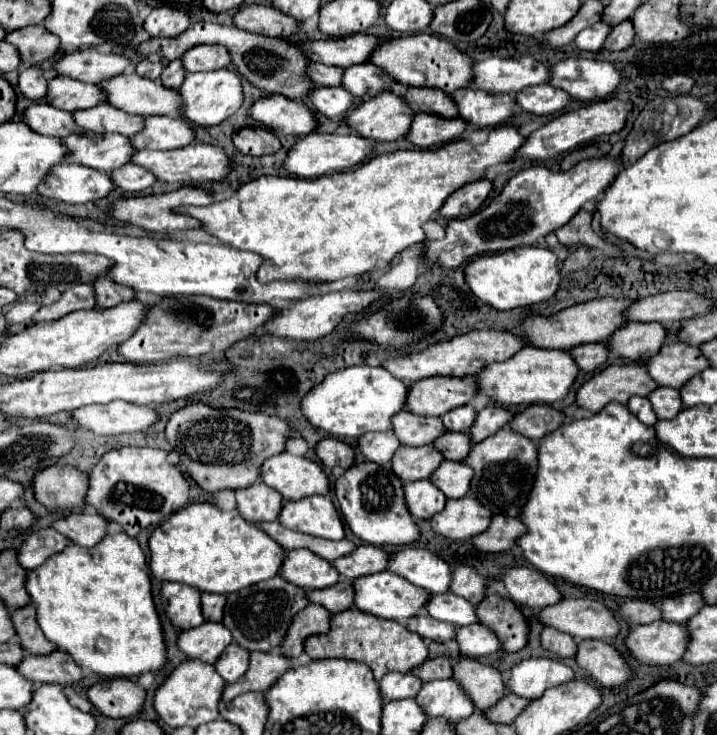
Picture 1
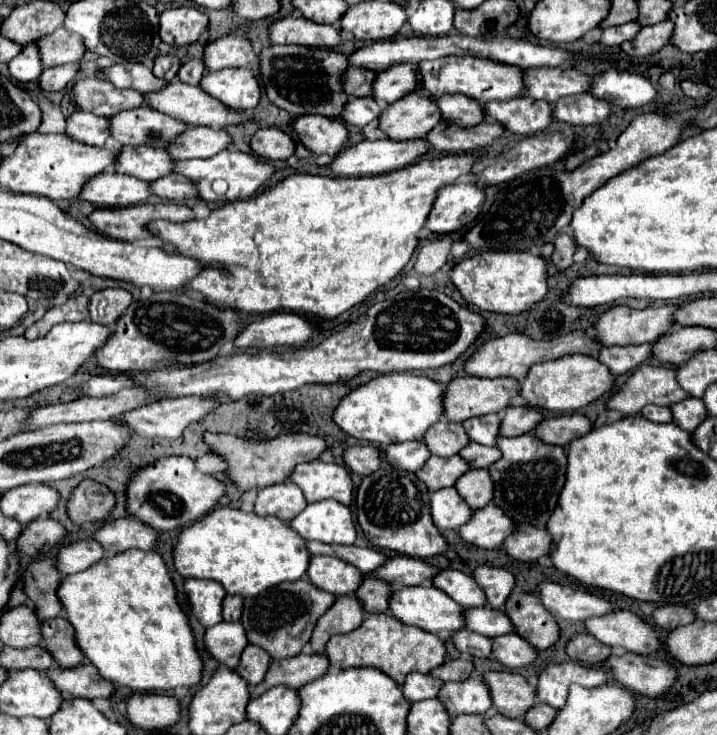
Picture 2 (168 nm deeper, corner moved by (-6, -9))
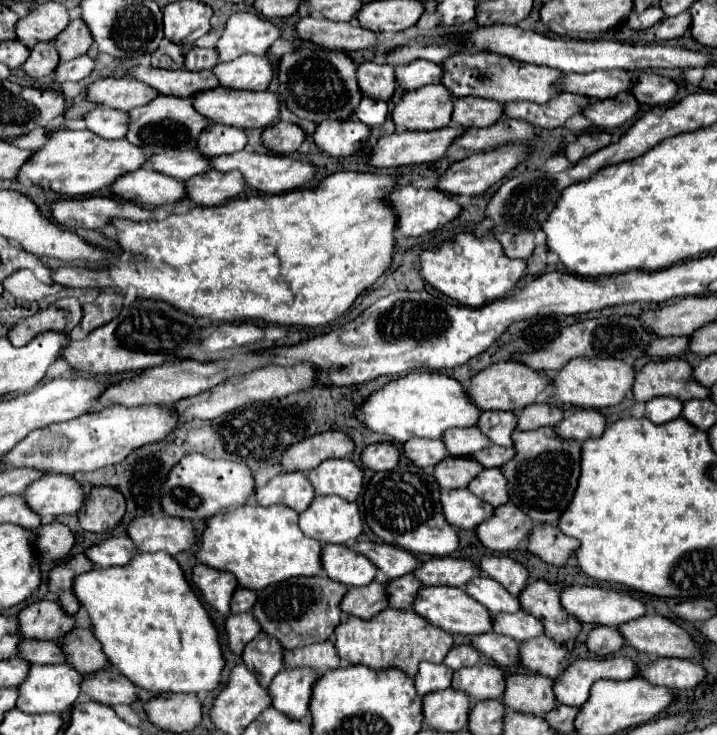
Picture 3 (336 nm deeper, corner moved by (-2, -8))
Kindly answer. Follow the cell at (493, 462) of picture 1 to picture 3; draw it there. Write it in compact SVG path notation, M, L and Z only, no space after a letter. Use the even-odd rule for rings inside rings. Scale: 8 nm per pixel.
M544 426L540 430L512 434L518 454L506 462L500 470L508 478L510 500L524 510L532 520L556 524L564 508L572 502L574 490L580 478L580 442L560 438L554 428Z

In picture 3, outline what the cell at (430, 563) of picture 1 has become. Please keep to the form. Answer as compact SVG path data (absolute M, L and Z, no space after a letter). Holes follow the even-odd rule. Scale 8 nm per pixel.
M480 576L470 580L464 590L476 598L480 604L484 604L490 612L520 612L520 600L518 596L512 596L504 586L500 586L496 580L488 576Z

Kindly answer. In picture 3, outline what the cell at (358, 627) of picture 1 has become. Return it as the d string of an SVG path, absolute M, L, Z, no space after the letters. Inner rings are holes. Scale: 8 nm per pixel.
M386 608L380 614L372 616L370 620L362 620L358 616L344 618L334 632L334 644L338 656L350 664L364 664L374 670L400 668L410 678L414 678L418 672L418 664L422 660L440 664L452 648L454 640L450 632L444 632L442 628L432 628L428 620L416 616L416 612L412 610Z

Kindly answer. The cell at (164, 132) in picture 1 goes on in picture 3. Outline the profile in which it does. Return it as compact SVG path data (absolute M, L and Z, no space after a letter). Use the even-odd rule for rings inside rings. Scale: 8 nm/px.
M212 124L208 126L198 140L198 150L204 152L208 158L220 156L220 154L232 154L246 146L248 138L242 128L232 128L224 124Z

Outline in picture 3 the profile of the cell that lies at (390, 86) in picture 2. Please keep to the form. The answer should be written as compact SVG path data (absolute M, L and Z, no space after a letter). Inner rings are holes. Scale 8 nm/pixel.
M416 60L408 66L396 68L396 80L406 90L416 90L426 84L438 84L444 76L442 64L434 64L428 60Z

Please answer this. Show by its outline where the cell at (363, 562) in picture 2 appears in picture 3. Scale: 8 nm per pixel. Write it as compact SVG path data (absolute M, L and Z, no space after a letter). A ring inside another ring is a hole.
M358 542L352 548L360 554L364 554L364 556L368 556L378 566L378 570L382 570L390 578L406 576L406 574L414 572L416 568L420 568L420 560L416 556L412 556L410 552L406 552L402 548L396 548L392 544Z

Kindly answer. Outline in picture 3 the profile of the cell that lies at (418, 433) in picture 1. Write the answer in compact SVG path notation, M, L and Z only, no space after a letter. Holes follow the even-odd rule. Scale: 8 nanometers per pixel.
M450 428L442 440L452 456L472 456L474 452L492 446L480 428Z

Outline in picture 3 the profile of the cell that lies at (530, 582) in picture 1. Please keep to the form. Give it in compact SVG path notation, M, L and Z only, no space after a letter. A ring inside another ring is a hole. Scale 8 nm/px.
M568 586L562 592L562 606L568 614L574 614L580 622L620 626L624 622L642 618L646 614L646 604L638 598L604 590L598 586Z

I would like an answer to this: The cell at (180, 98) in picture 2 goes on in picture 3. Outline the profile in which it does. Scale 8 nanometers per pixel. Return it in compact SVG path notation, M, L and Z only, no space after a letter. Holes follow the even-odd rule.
M214 88L200 92L198 96L192 98L194 106L200 114L208 116L212 122L222 122L226 126L236 126L236 128L268 128L274 124L274 120L280 114L282 102L272 94L272 92L240 92L236 88Z

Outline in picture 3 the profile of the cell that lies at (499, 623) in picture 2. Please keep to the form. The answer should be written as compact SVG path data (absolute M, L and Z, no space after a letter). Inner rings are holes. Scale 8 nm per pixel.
M516 612L516 614L496 614L492 618L494 630L506 636L512 636L514 640L530 640L544 634L544 624L534 618L528 612Z

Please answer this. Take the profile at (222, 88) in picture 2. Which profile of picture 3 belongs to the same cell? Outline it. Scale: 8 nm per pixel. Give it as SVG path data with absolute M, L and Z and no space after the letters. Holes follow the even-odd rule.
M240 56L230 60L228 64L220 62L212 70L224 88L238 88L238 90L252 90L260 92L266 90L274 78L274 62L270 56Z

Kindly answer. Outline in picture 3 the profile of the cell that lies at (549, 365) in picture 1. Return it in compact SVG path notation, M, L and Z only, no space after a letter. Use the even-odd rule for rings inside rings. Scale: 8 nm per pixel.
M576 358L570 360L560 372L556 372L552 384L556 386L558 404L572 404L580 408L606 408L606 406L616 406L626 398L626 394L632 390L634 376L636 376L634 366L622 360Z

